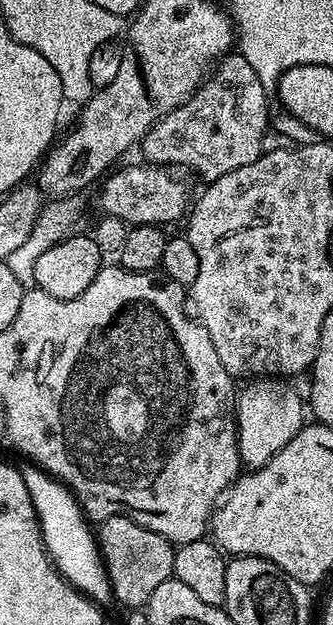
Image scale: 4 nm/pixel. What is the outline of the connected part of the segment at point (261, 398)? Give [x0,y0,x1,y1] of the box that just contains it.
[237,377,303,468]

